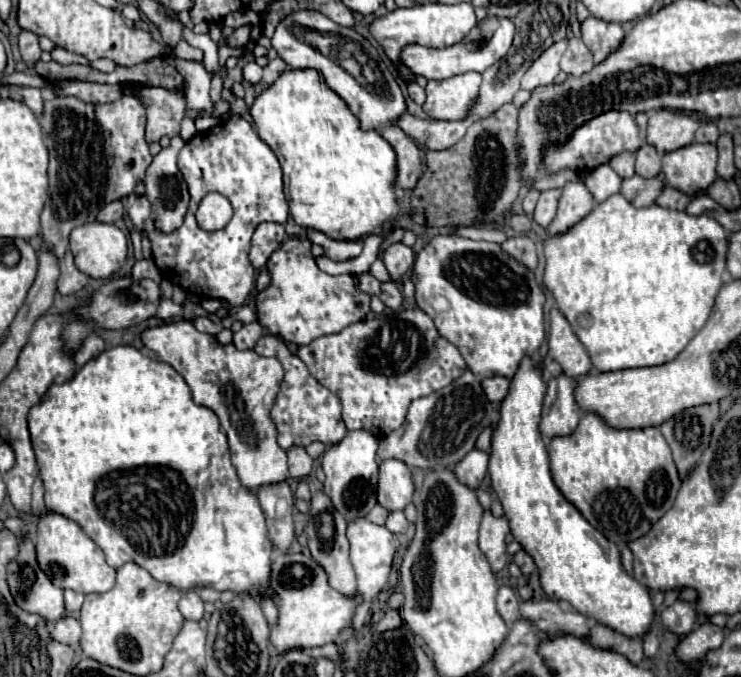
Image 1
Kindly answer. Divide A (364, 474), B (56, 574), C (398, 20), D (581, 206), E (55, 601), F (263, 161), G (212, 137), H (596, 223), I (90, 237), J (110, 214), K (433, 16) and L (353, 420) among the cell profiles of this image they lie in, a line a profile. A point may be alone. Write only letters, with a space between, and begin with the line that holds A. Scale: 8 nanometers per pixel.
A
B
C K
D
E
F G
H
I
J
L

